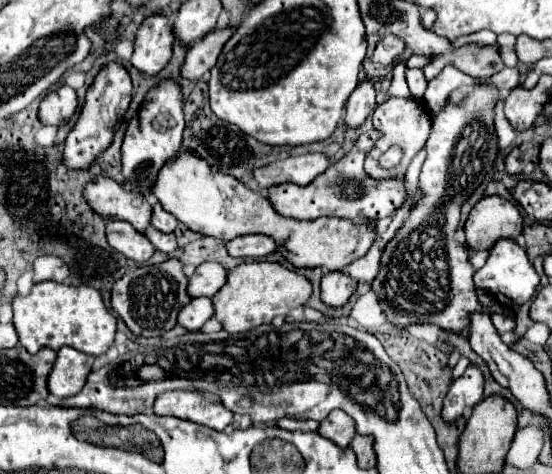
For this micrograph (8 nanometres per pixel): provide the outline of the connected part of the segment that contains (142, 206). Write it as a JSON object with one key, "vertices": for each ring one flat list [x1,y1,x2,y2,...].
{"vertices":[[98,176,96,184,86,184,84,196,92,210,96,210,106,220,130,222,138,232,144,232,150,226,152,208,144,196,126,192,112,178]]}

